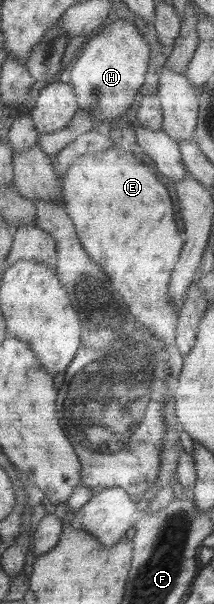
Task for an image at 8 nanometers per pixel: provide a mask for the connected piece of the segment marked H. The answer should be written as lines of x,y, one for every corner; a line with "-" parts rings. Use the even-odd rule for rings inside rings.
115,19
92,37
87,37
81,56
69,72
67,84
73,89
79,110
87,110
94,118
92,131
108,131
109,123
125,115
139,94
147,72
149,45
136,25
127,19

